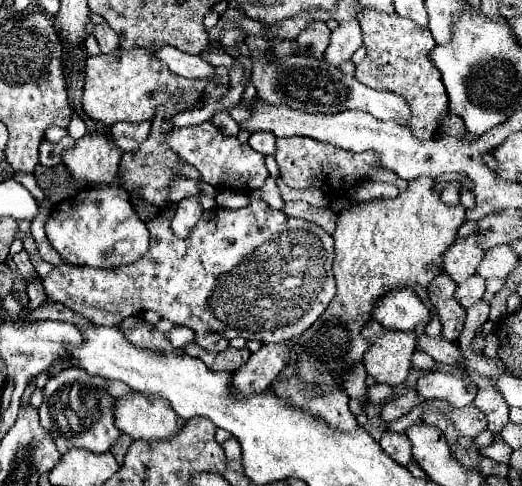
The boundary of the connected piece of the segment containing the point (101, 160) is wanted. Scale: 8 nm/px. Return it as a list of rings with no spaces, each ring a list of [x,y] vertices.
[[[92,131],[62,153],[62,163],[78,183],[112,183],[118,171],[122,151],[110,135]]]

